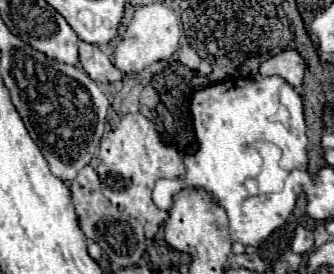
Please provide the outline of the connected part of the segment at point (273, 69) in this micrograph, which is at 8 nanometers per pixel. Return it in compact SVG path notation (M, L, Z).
M283 50L281 54L269 58L261 64L259 76L281 76L285 78L297 92L301 90L303 76L305 76L305 60L299 56L297 50Z

